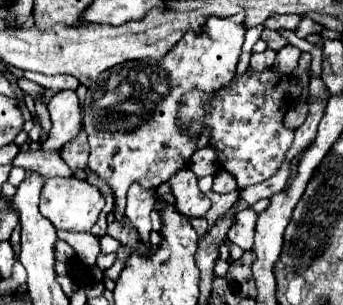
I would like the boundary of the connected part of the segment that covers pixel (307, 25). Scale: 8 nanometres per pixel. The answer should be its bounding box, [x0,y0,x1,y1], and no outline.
[298,18,324,38]

